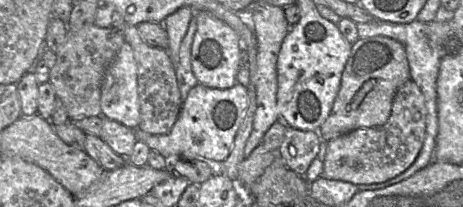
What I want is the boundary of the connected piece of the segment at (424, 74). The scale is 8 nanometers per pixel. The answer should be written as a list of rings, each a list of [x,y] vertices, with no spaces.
[[[374,20],[369,23],[357,23],[359,38],[385,36],[400,42],[404,46],[409,63],[411,79],[422,91],[427,108],[427,127],[425,140],[417,158],[411,164],[411,166],[409,166],[404,172],[396,177],[384,182],[373,184],[356,184],[360,191],[383,189],[392,184],[399,183],[411,177],[417,171],[425,168],[433,161],[436,135],[438,133],[437,78],[439,74],[440,61],[442,58],[430,46],[426,35],[426,27],[427,23],[418,20],[414,20],[410,23],[382,22],[380,20]]]

